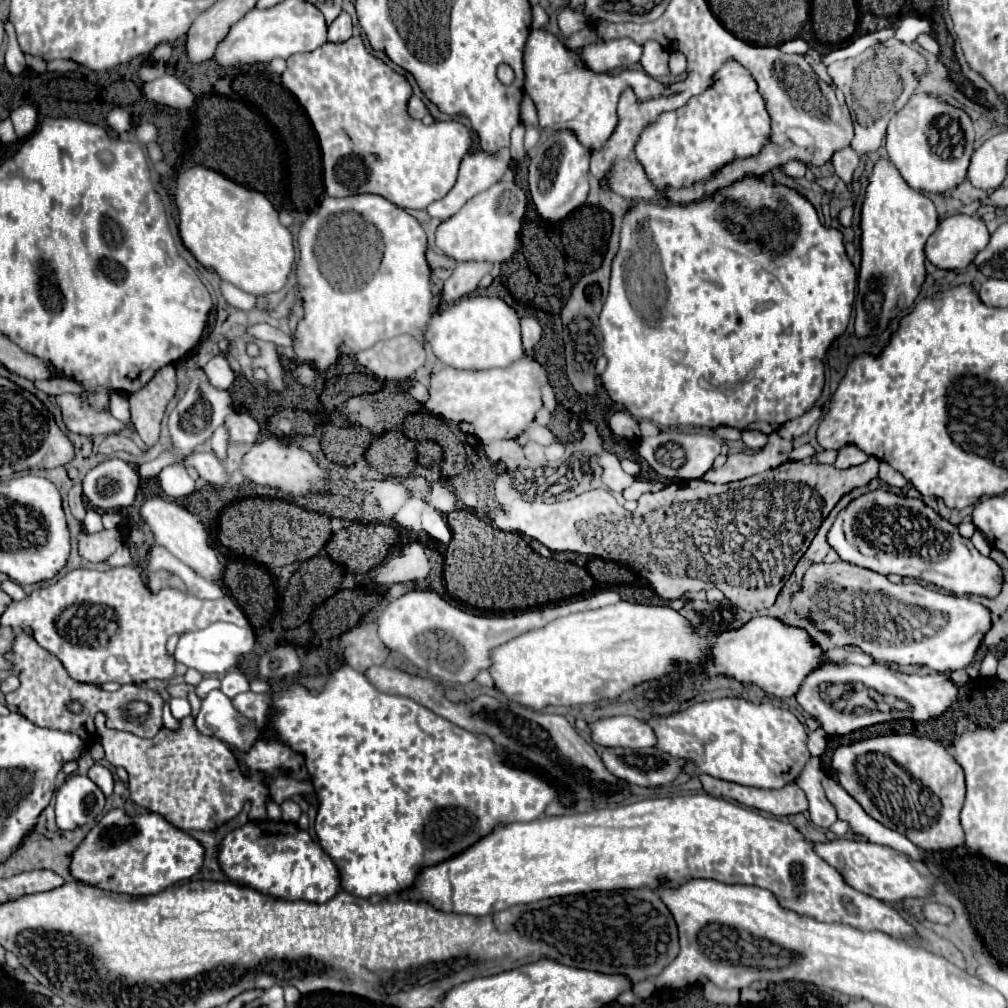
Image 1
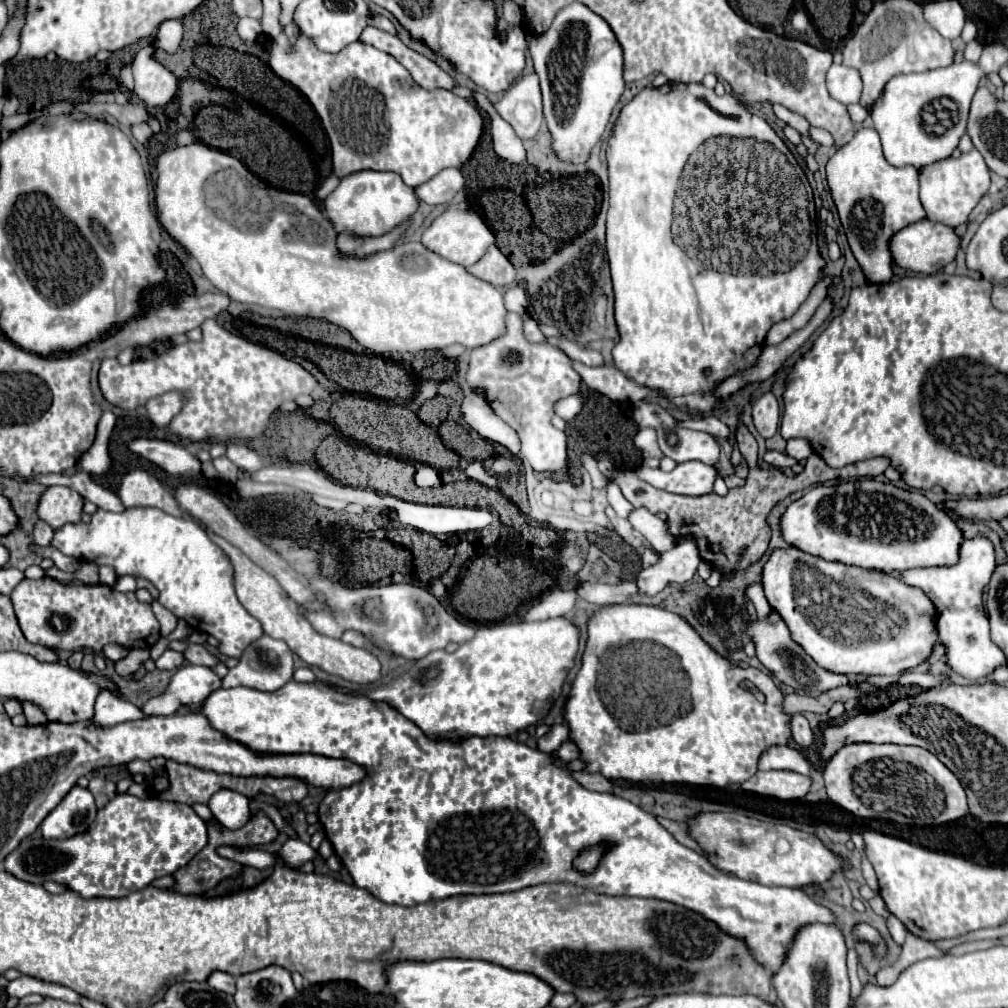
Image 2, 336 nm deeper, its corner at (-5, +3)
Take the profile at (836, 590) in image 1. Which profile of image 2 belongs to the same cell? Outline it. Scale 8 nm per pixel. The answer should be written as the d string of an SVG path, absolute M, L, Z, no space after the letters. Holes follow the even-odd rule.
M797 547L775 549L763 567L763 591L769 605L781 615L791 637L803 651L823 669L845 675L887 675L897 679L901 673L927 661L933 653L937 633L937 609L933 601L919 589L883 571L869 571L845 563L825 561L803 553Z

